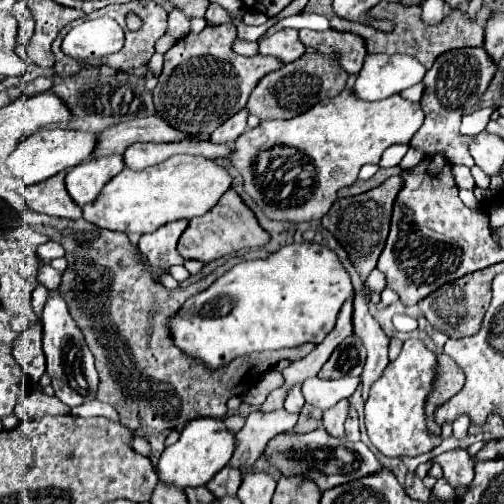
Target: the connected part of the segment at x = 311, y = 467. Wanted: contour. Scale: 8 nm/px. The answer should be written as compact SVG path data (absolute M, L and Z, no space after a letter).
M324 428L312 430L300 436L274 436L266 452L270 452L270 462L286 476L306 476L316 482L322 490L336 488L338 484L346 484L350 480L360 480L362 476L370 476L374 472L382 472L382 464L372 454L372 450L364 442L350 442L346 438L334 438Z

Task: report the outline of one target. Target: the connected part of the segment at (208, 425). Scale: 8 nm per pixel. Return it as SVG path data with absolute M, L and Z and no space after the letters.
M196 418L188 422L176 444L168 446L158 462L160 470L160 480L174 484L178 488L188 488L188 486L204 486L220 468L224 468L230 462L230 456L234 454L236 448L236 436L228 432L222 420L218 418Z

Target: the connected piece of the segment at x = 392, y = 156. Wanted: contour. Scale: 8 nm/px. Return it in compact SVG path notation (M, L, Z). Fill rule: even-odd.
M400 144L400 146L390 146L390 148L383 153L382 160L380 160L380 166L382 166L382 168L398 166L406 152L408 152L408 146L402 146L402 144Z

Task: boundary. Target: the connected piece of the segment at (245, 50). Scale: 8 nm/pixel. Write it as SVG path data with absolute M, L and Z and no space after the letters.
M236 38L232 48L236 54L242 54L242 56L256 56L258 54L258 42L248 42L248 40Z

